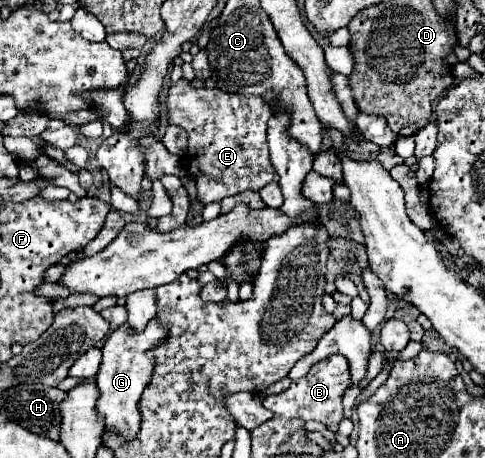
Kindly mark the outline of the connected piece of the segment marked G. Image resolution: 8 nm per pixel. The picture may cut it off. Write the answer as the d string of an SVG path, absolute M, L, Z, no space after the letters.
M155 317L149 321L145 331L137 335L131 331L131 327L127 327L127 323L117 327L103 345L103 363L95 377L101 391L101 397L97 401L97 411L103 413L107 429L117 431L121 437L131 439L139 431L141 415L137 411L137 403L145 385L151 381L151 375L153 375L153 367L155 367L153 349L163 345L167 337L169 337L167 327Z

